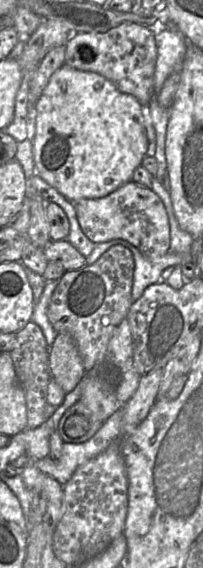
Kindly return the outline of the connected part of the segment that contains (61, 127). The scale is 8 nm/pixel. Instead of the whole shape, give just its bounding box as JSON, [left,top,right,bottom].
[33,64,149,203]

